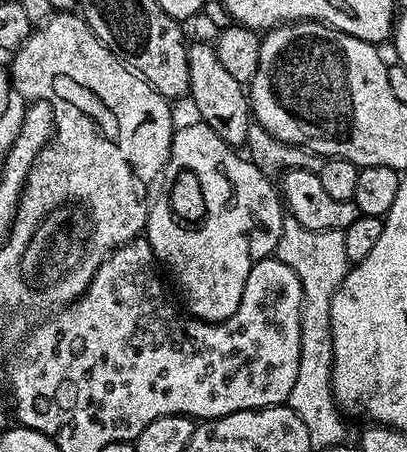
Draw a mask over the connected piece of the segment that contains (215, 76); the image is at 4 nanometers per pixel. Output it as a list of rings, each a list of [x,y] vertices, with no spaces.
[[[191,41],[187,45],[186,55],[190,69],[188,98],[189,101],[194,101],[194,106],[198,109],[197,117],[205,122],[208,128],[212,128],[216,136],[223,138],[229,146],[241,147],[246,142],[248,128],[252,125],[247,87],[238,82],[236,76],[232,76],[228,68],[224,68],[224,64],[220,64],[220,56],[216,56],[214,47],[209,41],[207,43]]]

